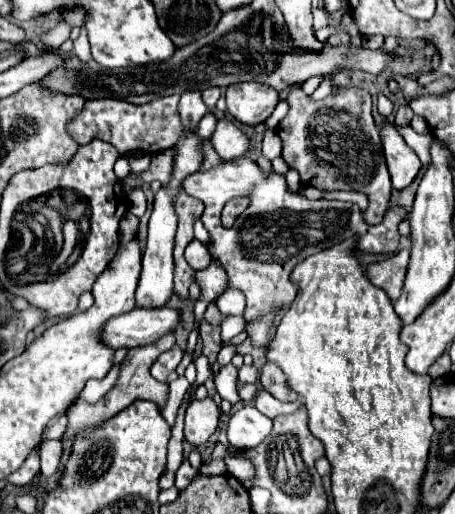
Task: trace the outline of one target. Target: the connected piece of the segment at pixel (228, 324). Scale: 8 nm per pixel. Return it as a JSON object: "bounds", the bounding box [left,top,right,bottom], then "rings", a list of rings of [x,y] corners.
{"bounds":[221,316,247,342],"rings":[[[227,316],[221,324],[221,342],[229,342],[233,336],[241,334],[245,326],[247,322],[243,320],[243,316]]]}

